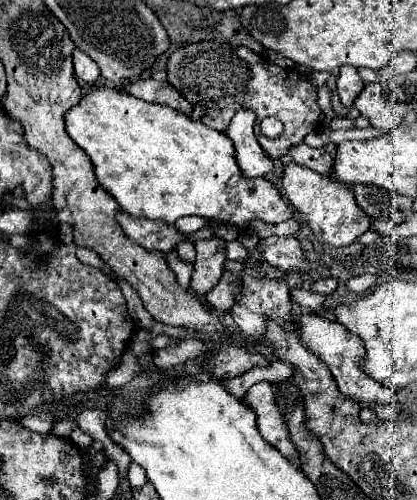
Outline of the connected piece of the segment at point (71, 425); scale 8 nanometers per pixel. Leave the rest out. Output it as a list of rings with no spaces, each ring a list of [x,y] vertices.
[[[62,419],[62,421],[58,421],[58,423],[54,425],[52,433],[56,433],[56,435],[68,439],[74,429],[78,429],[78,423],[76,423],[76,421],[72,421],[72,419]]]

